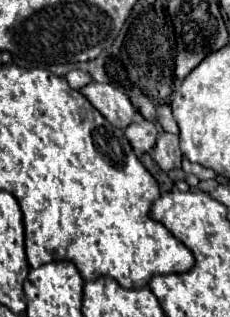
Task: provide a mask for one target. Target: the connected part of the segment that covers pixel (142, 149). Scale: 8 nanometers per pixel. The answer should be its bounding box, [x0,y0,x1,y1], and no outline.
[124,119,158,153]

